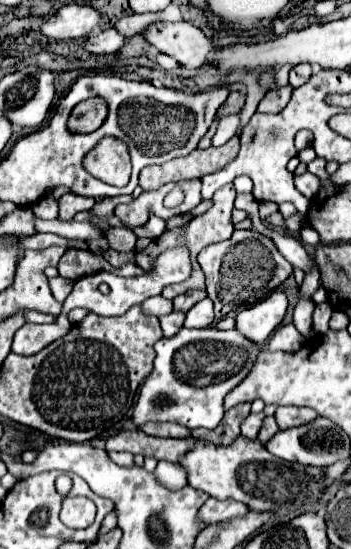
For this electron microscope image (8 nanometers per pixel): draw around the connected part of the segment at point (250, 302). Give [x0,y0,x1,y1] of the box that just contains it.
[197,230,293,318]

